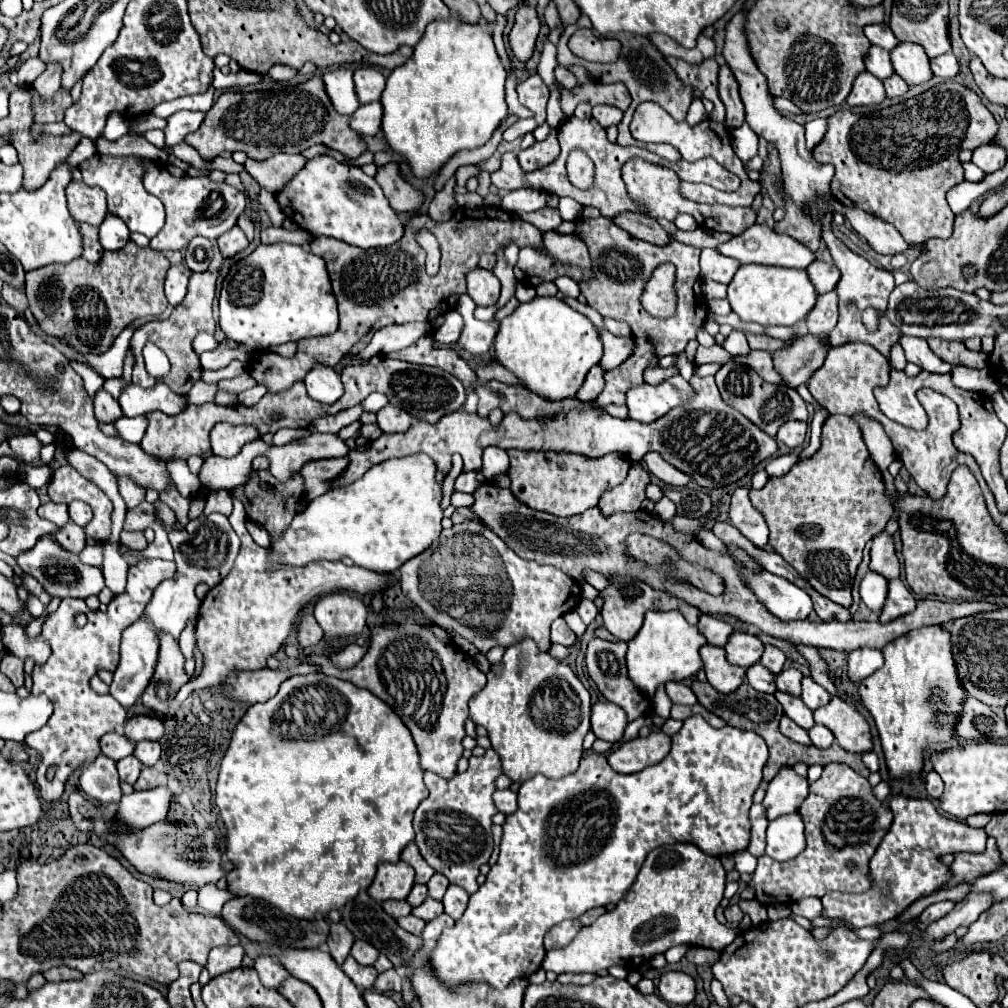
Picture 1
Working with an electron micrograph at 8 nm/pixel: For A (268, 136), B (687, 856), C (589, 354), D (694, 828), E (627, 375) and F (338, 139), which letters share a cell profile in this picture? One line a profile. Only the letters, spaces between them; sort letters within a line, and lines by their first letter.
A F
B
C
D
E

